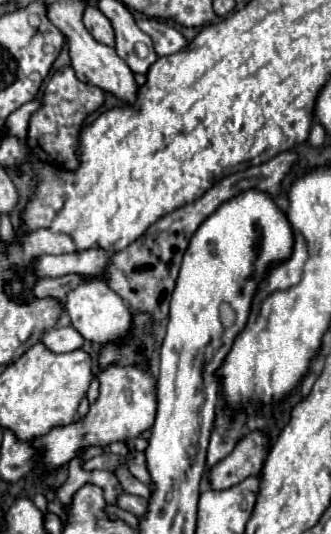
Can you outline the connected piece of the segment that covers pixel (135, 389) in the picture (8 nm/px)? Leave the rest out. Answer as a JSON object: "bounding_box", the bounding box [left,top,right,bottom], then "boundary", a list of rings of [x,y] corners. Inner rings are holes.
{"bounding_box":[34,363,156,469],"boundary":[[[110,363],[98,373],[98,383],[100,383],[100,397],[90,407],[84,421],[76,421],[66,427],[56,427],[48,435],[34,439],[34,447],[46,447],[46,455],[42,455],[42,463],[46,465],[46,469],[54,469],[68,463],[72,457],[76,457],[80,447],[90,445],[108,447],[114,441],[134,439],[154,425],[156,379],[148,363],[126,367]]]}

